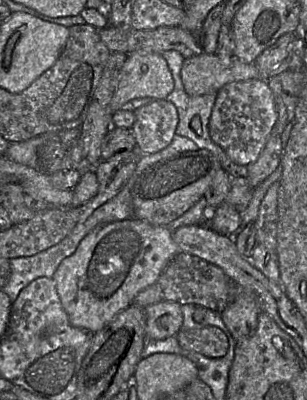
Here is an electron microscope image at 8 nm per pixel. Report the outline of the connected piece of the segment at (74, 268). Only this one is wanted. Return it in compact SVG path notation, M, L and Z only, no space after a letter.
M135 217L92 230L80 241L75 252L62 260L52 277L70 324L91 333L102 329L128 307L140 291L156 283L166 265L179 252L169 227L152 225Z

